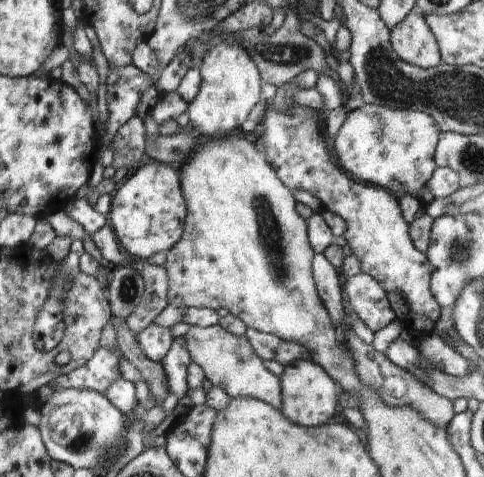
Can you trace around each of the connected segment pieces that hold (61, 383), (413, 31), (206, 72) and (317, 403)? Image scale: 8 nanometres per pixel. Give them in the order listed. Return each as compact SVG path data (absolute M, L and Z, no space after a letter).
M99 347L86 365L55 378L55 390L92 389L104 394L108 385L121 377L118 371L119 360L111 350Z
M415 6L398 26L391 28L390 42L400 60L429 69L440 64L441 54L424 17Z
M224 41L214 45L200 64L202 82L196 98L189 103L187 112L192 129L212 138L226 137L248 118L250 110L263 103L258 67L238 41Z
M304 359L286 365L280 379L283 398L281 411L293 423L305 427L320 426L340 411L337 382L314 360Z

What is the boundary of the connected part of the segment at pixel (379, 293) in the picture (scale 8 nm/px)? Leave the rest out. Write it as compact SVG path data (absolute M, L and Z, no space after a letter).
M362 272L349 276L344 280L343 289L352 304L354 314L372 332L382 330L397 318L386 298L387 292L371 276Z

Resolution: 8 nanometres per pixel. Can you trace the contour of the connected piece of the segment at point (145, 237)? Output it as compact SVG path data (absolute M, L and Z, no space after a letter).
M146 159L121 186L114 198L109 222L118 244L134 259L146 261L156 252L170 250L183 233L187 204L181 189L180 172L168 164Z

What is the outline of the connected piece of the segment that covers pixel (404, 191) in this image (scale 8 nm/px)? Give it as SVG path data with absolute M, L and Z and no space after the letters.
M363 103L357 109L347 112L335 138L335 151L341 167L348 174L356 176L356 180L386 189L398 199L404 195L419 196L437 167L433 156L440 133L435 120L428 113L411 108L391 109Z

